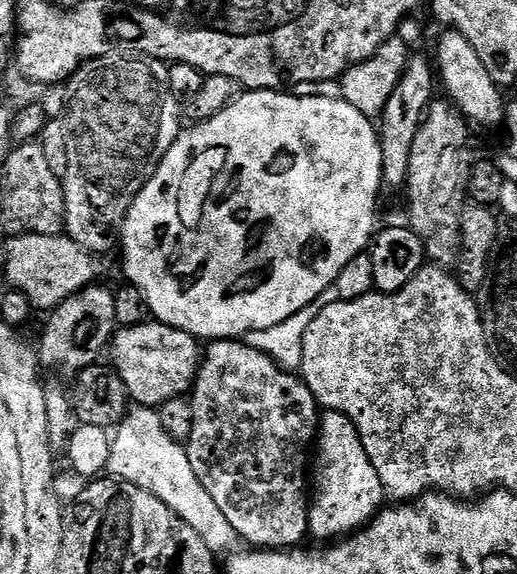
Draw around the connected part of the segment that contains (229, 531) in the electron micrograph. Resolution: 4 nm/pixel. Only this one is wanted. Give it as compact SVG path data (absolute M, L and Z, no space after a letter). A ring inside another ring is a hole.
M132 408L119 422L113 433L106 472L116 481L128 481L130 485L157 495L161 503L168 505L180 519L189 523L189 527L193 527L193 531L197 531L197 535L201 535L201 539L205 539L212 553L230 554L236 548L234 545L240 544L241 538L237 531L233 531L233 527L229 527L229 519L221 515L209 491L201 487L201 479L193 475L186 448L169 435L154 408Z

